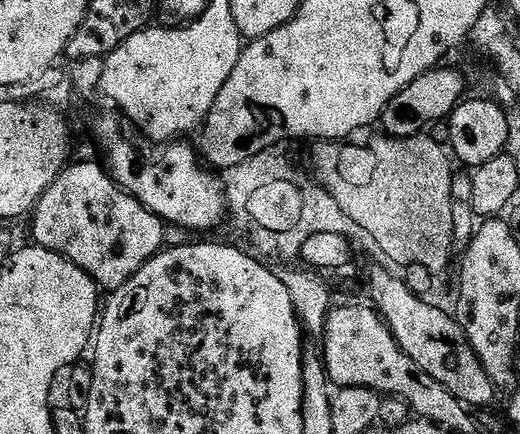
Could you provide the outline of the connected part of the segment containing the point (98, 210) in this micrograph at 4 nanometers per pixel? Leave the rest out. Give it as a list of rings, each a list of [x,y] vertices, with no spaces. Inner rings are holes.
[[[100,162],[75,163],[66,166],[33,208],[32,242],[48,251],[59,253],[64,259],[83,269],[96,281],[98,288],[105,290],[106,287],[106,292],[109,293],[119,291],[144,263],[166,246],[166,224],[155,213],[148,211],[134,195],[123,190]]]

